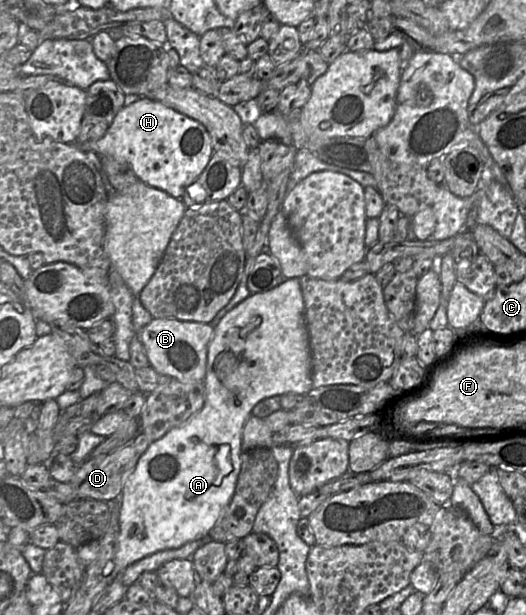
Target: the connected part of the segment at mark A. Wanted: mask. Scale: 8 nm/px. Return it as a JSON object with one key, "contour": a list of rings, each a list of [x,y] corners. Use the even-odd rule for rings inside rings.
{"contour":[[[299,278],[285,279],[271,290],[251,294],[223,316],[214,328],[208,346],[204,387],[202,409],[162,438],[153,441],[124,483],[119,547],[115,556],[119,575],[144,557],[207,537],[235,492],[241,469],[243,427],[252,415],[254,406],[272,396],[289,393],[305,395],[313,389],[312,354]]]}

